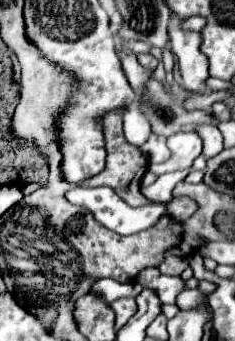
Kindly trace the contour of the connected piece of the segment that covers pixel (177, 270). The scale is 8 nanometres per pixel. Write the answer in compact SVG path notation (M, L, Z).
M169 255L163 259L163 263L159 265L159 271L165 275L181 275L183 269L187 267L187 257L177 257L177 255Z

